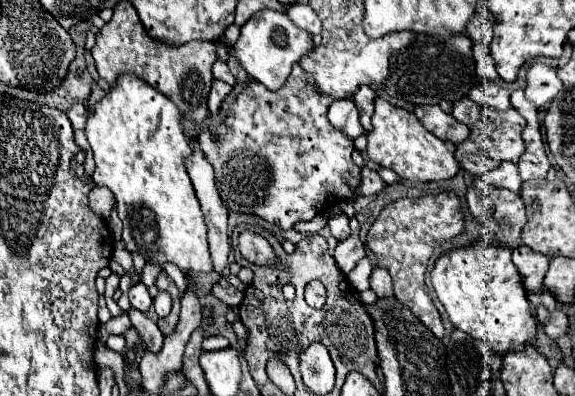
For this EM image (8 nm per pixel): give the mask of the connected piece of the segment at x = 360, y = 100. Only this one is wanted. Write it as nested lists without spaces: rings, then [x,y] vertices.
[[[362,86],[356,90],[356,94],[352,96],[356,106],[358,106],[358,112],[360,112],[360,122],[364,126],[366,132],[372,130],[372,112],[374,112],[374,98],[376,98],[376,92],[370,88],[370,86]]]

